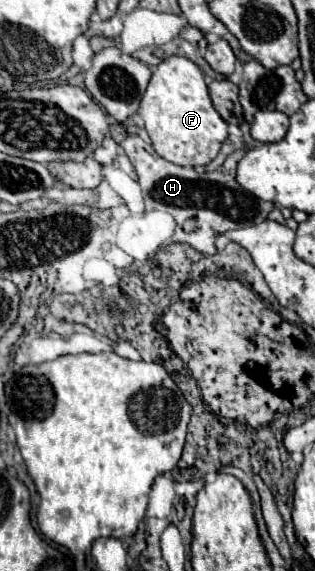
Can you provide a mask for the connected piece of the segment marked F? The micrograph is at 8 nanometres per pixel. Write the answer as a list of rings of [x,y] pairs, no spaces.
[[[167,57],[153,69],[139,115],[157,155],[181,167],[209,165],[229,135],[227,121],[219,117],[209,99],[203,71],[187,57]]]

